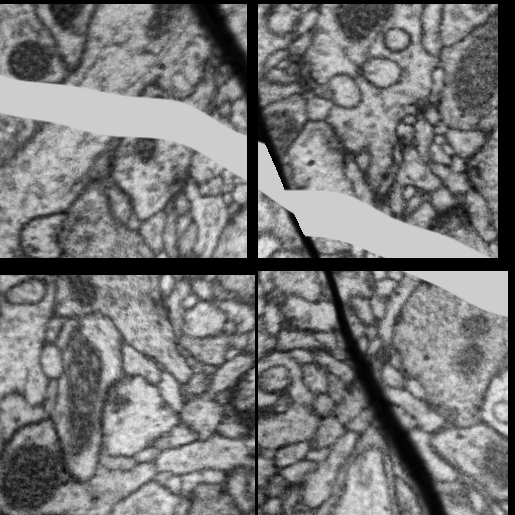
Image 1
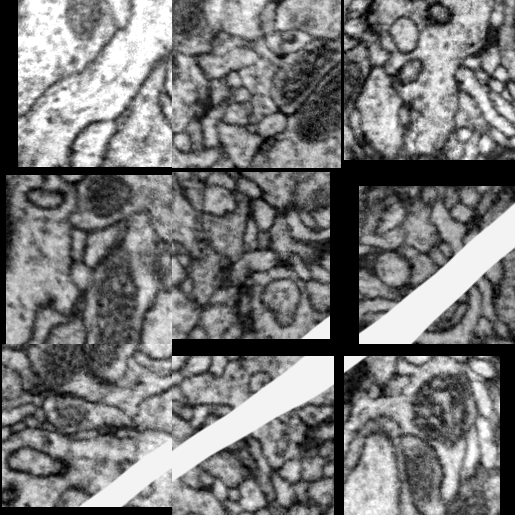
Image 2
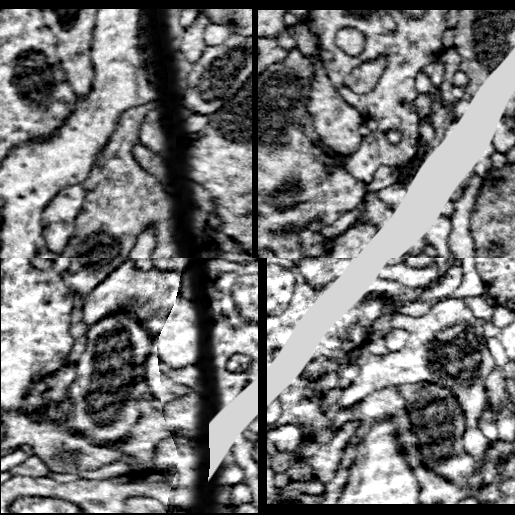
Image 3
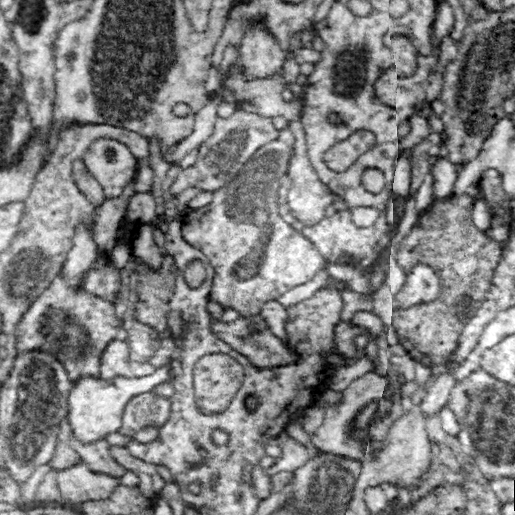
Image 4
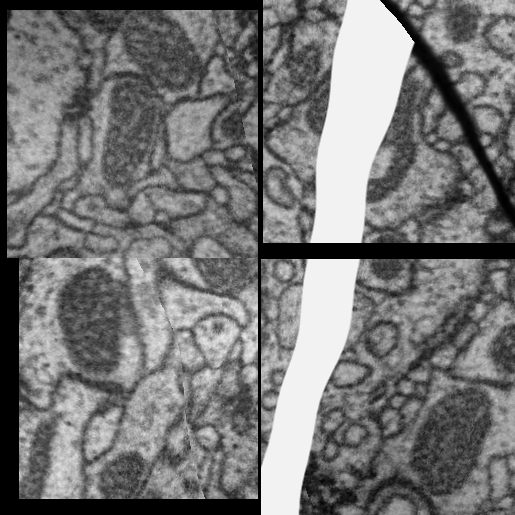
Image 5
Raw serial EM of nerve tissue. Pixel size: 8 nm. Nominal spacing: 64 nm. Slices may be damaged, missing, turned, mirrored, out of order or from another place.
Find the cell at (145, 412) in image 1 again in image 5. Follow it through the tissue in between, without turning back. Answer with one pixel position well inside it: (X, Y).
(189, 125)

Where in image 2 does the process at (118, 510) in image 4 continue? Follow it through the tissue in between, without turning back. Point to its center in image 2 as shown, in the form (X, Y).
(231, 462)

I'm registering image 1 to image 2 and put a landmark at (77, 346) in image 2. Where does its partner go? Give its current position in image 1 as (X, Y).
(48, 460)

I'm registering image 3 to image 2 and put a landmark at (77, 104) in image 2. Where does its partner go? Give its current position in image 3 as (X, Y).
(40, 166)

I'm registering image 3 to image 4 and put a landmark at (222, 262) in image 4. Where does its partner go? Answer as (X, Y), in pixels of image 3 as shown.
(233, 191)

